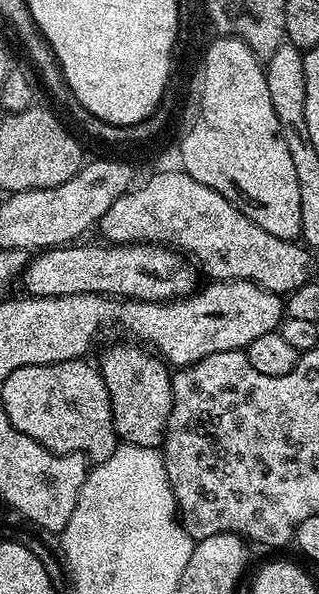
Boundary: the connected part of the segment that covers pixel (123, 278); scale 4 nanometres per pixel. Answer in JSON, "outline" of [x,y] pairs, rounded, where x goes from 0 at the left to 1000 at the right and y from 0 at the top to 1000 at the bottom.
{"outline":[[[216,409],[116,424],[69,461],[72,492],[91,500],[320,493],[408,507],[545,507],[618,485],[618,448],[580,428],[524,412],[251,411],[263,409]]]}

